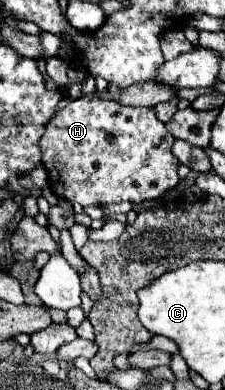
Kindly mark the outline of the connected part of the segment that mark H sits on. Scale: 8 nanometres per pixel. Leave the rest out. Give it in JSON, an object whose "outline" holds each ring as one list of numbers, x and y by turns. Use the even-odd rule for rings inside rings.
{"outline":[[96,93,84,95,70,101,64,109,56,113,52,123,48,123,46,133,40,141,42,163,48,171,48,183,56,197,68,199,72,203,106,205,106,203,142,203,154,201,166,195,178,185,178,159,172,155,172,135,166,131,164,123,156,119,150,107,126,107,116,101,104,101]]}

